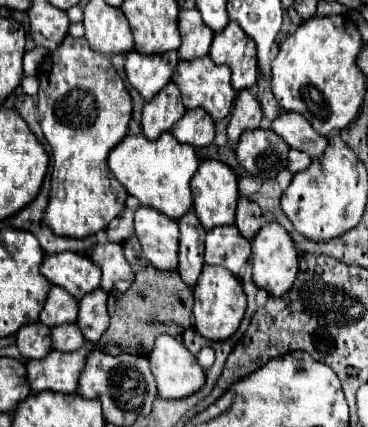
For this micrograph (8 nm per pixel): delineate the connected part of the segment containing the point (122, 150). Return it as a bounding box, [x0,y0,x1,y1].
[107,131,199,219]

